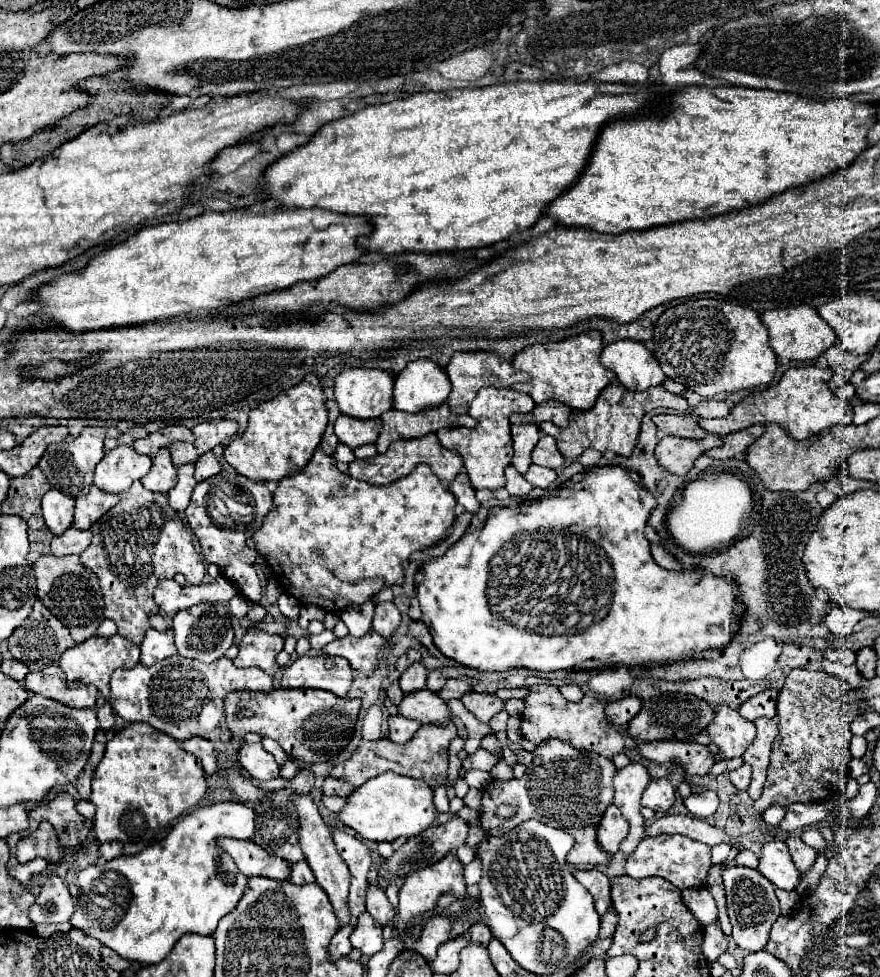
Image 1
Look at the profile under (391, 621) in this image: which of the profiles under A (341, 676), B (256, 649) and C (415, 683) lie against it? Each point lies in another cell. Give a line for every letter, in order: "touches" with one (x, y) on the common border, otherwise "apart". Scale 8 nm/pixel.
A: apart
B: apart
C: apart

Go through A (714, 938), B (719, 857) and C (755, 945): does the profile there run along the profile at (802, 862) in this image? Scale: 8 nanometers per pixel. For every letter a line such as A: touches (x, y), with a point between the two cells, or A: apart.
A: apart
B: apart
C: apart

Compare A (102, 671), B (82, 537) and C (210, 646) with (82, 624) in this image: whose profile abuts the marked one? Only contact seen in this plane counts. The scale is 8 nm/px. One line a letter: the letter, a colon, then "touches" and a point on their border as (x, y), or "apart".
A: touches (87, 639)
B: touches (64, 556)
C: apart

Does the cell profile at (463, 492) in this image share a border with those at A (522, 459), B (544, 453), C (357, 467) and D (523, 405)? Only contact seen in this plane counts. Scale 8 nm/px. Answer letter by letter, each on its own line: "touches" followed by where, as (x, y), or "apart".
A: apart
B: apart
C: touches (455, 477)
D: touches (469, 480)

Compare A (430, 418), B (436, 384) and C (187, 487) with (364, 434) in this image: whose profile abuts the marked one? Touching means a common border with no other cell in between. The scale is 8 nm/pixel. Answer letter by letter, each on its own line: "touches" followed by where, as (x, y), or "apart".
A: touches (379, 430)
B: apart
C: apart

